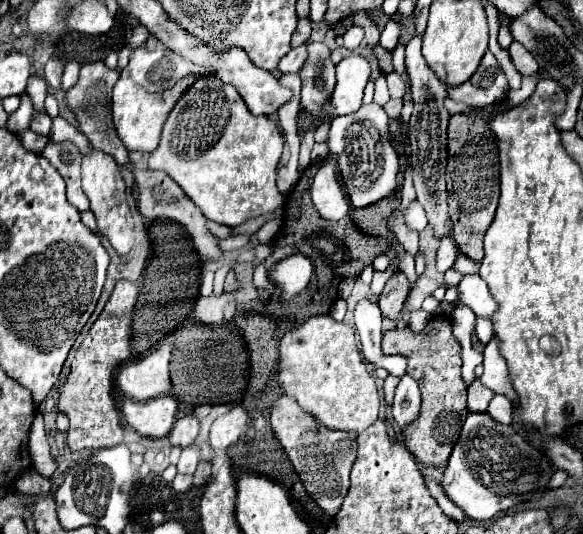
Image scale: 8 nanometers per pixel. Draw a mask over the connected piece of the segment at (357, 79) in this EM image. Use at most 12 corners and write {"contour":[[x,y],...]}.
{"contour":[[359,54],[337,64],[333,116],[357,112],[371,66]]}

